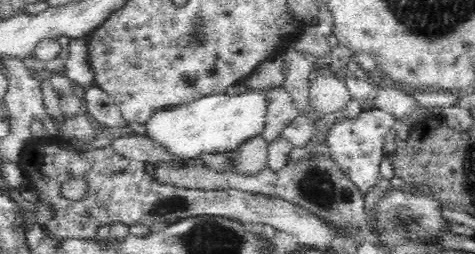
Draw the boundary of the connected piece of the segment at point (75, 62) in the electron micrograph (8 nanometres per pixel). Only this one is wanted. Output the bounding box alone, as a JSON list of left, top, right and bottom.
[62,38,94,91]

